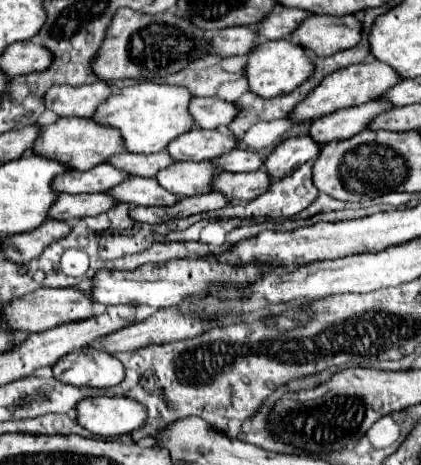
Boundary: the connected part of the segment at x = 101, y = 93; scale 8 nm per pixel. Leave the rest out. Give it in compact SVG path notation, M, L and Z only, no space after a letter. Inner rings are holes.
M105 81L83 87L55 85L45 95L45 105L59 117L93 117L93 111L97 111L103 99L109 99L111 93L113 91Z

